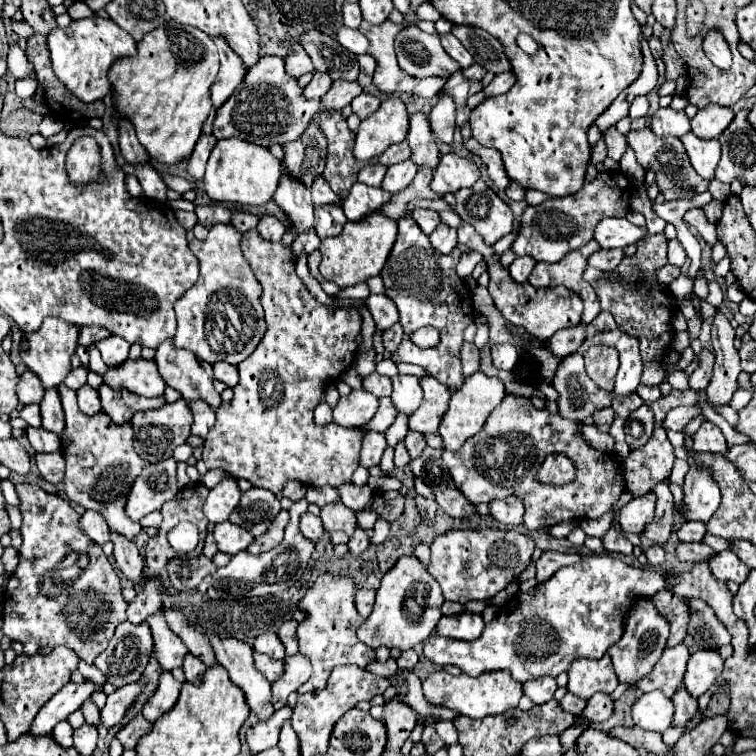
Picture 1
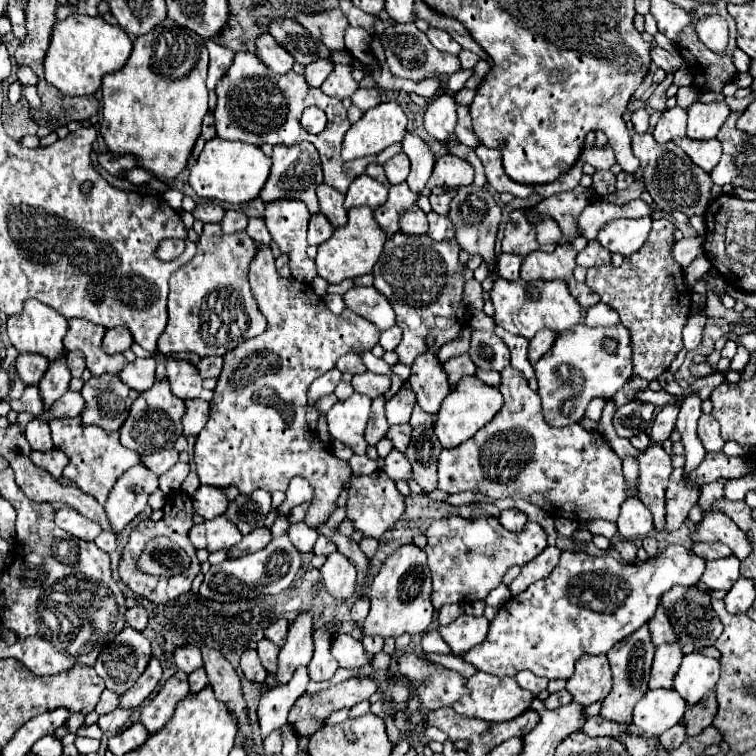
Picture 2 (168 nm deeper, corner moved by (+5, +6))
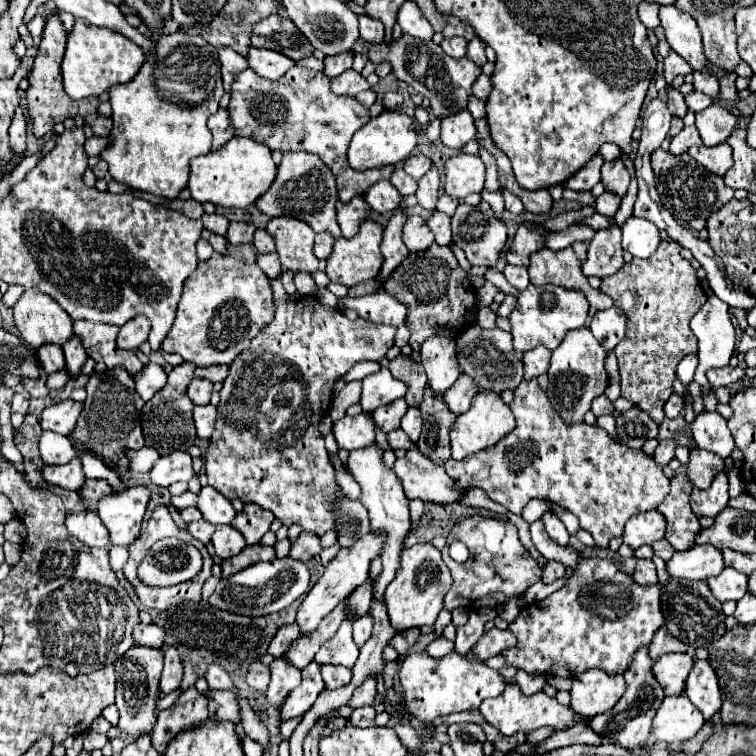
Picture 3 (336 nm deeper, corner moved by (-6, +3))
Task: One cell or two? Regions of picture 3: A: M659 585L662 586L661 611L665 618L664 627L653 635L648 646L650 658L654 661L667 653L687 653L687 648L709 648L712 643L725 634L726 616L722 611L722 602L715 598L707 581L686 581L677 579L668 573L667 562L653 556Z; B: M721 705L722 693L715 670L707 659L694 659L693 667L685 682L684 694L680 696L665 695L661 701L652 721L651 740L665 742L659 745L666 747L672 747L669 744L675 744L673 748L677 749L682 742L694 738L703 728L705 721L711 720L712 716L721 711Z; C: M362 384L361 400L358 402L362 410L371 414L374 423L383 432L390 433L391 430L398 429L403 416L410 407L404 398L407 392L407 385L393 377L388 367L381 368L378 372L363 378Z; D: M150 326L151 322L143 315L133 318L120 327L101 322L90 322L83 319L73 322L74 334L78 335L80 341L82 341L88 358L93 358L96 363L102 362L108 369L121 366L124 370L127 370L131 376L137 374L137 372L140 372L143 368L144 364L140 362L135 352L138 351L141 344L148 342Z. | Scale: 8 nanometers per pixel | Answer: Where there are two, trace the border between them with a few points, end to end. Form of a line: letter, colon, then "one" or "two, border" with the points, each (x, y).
A: two, border (665, 626), (672, 635), (688, 646)
B: two, border (684, 694), (695, 707), (706, 720)
C: two, border (403, 398), (399, 397), (381, 405), (371, 414)
D: two, border (120, 327), (116, 336), (116, 344), (122, 349), (134, 352)

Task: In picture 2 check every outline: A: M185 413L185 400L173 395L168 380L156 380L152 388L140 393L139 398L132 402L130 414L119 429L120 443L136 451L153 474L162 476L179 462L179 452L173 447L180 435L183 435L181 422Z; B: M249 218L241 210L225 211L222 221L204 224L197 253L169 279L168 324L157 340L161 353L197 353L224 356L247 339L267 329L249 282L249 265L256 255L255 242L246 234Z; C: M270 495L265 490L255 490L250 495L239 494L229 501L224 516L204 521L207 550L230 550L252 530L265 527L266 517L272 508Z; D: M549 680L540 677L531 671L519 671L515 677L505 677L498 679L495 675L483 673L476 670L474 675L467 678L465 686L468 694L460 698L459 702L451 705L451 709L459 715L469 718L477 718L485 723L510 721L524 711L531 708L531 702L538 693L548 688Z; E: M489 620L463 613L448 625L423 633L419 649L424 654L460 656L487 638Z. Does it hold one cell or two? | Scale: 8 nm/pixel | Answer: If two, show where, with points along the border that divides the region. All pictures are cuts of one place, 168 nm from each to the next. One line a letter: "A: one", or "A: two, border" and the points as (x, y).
A: two, border (173, 448), (165, 448), (147, 454), (142, 458)
B: two, border (220, 224), (225, 232), (244, 231)
C: two, border (224, 516), (234, 525), (243, 535)
D: two, border (515, 677), (516, 682), (522, 688), (529, 690), (535, 695)
E: two, border (437, 629), (437, 632), (453, 653)

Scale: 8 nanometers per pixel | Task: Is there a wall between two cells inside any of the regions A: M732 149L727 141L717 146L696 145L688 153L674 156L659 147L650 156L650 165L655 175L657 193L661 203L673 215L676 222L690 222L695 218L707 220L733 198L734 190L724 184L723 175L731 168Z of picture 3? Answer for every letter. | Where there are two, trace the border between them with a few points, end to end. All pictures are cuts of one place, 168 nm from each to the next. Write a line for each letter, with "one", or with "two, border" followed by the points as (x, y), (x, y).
A: two, border (687, 153), (706, 169), (722, 177)

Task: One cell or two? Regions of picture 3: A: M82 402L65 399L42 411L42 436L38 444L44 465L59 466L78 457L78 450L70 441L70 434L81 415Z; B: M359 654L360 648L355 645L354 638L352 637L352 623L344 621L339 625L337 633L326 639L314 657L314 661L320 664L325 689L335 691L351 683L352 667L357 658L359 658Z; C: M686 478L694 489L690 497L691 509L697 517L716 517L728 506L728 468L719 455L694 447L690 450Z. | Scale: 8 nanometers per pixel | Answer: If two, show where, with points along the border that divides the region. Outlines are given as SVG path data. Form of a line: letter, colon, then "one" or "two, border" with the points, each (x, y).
A: two, border (42, 431), (51, 430), (69, 437)
B: two, border (320, 665), (325, 662), (343, 665), (351, 669)
C: two, border (724, 469), (704, 489), (694, 489)

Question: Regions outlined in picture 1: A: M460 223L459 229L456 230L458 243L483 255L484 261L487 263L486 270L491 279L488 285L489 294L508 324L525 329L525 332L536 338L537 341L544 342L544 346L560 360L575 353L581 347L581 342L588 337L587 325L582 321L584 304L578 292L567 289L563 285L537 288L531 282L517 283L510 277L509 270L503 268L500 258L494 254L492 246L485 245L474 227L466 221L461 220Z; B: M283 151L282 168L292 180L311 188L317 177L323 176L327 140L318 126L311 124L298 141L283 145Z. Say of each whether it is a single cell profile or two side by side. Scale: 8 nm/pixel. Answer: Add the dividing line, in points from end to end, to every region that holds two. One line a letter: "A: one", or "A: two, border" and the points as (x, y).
A: two, border (583, 324), (575, 327), (560, 328), (544, 342)
B: one

